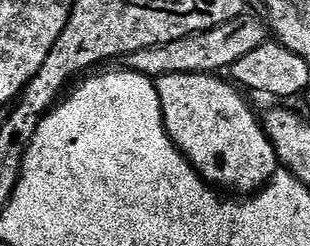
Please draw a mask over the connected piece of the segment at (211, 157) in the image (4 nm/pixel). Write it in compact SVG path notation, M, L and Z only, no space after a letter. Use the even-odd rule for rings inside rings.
M166 74L155 82L155 87L161 100L167 134L180 152L189 159L191 167L210 185L223 192L250 196L256 190L263 189L276 170L280 169L279 157L270 136L263 129L260 115L255 115L250 104L243 99L244 91L226 77L214 74Z

